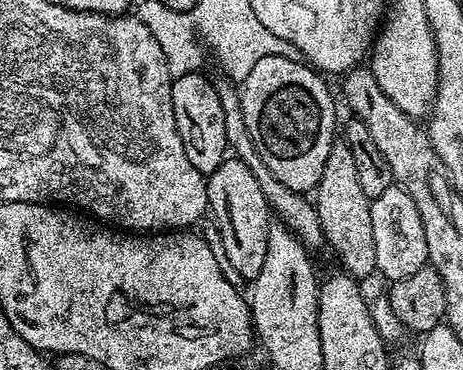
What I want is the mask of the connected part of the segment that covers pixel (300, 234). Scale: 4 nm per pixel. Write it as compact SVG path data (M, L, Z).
M219 75L214 78L214 83L217 99L221 99L221 111L225 111L225 139L228 150L238 157L241 163L245 163L245 167L249 167L249 171L253 171L253 179L257 179L257 184L261 186L261 195L265 195L267 206L270 207L272 214L276 218L282 219L287 228L295 232L299 242L308 251L316 251L315 249L319 248L322 250L325 242L321 231L321 219L317 219L317 211L312 198L285 187L285 183L277 180L273 171L269 171L269 167L265 167L265 163L261 163L261 155L257 155L253 135L249 135L249 127L245 127L245 115L241 115L241 99L236 82L226 75Z

